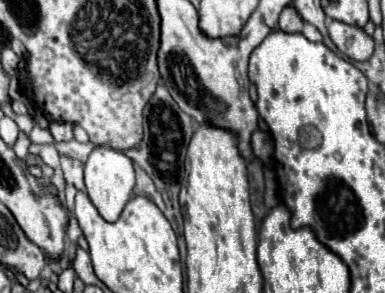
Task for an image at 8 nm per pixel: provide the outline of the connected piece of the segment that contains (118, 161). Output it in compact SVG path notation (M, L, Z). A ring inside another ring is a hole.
M98 146L92 150L88 162L84 164L84 184L86 194L92 200L94 208L106 222L116 222L128 200L132 198L134 188L134 168L130 158L124 152L118 152L108 146Z

